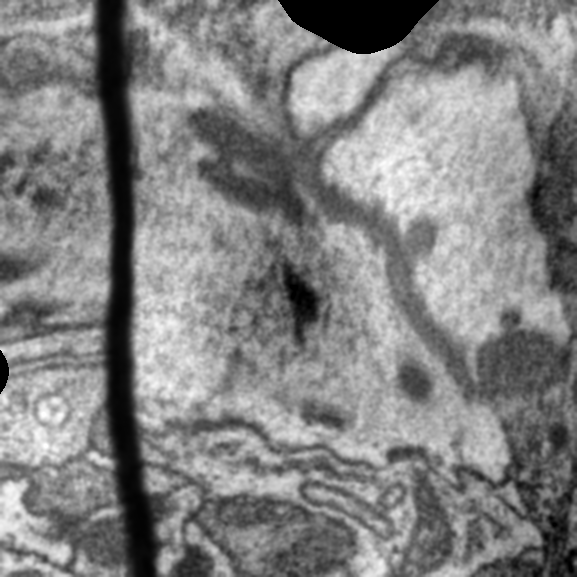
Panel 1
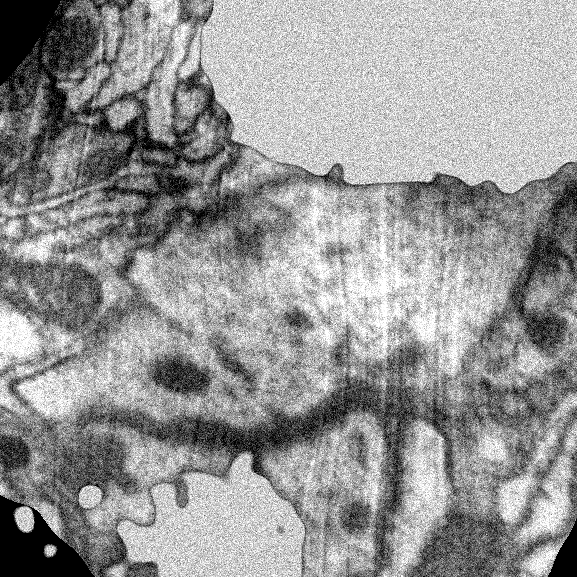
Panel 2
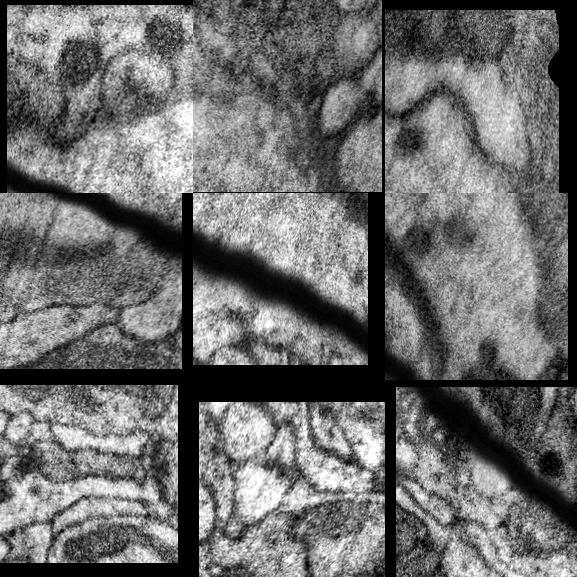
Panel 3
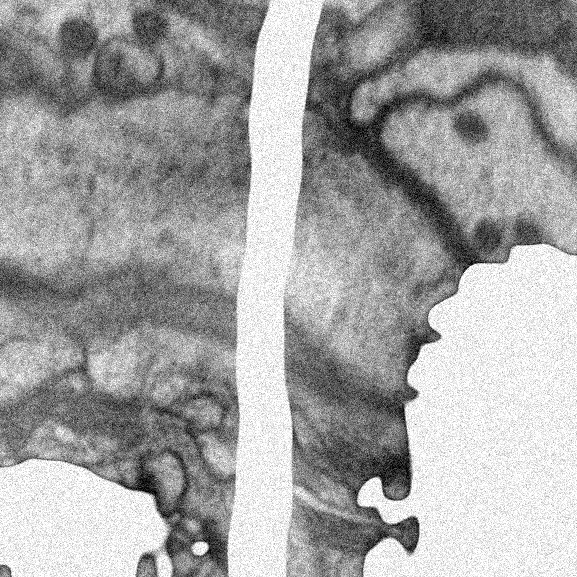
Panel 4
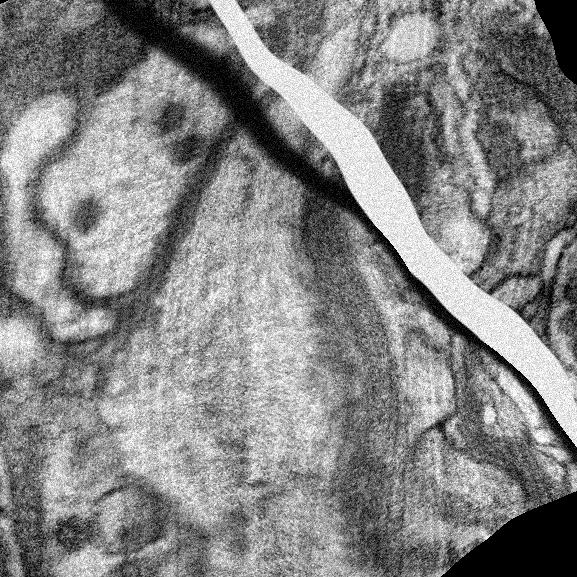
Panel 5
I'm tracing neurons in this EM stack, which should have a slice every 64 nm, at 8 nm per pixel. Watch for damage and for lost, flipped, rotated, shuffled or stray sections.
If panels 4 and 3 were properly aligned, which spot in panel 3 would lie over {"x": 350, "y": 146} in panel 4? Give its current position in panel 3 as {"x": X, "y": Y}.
{"x": 308, "y": 161}

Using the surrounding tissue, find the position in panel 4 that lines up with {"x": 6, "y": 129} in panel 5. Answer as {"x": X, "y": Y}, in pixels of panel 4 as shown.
{"x": 575, "y": 75}

